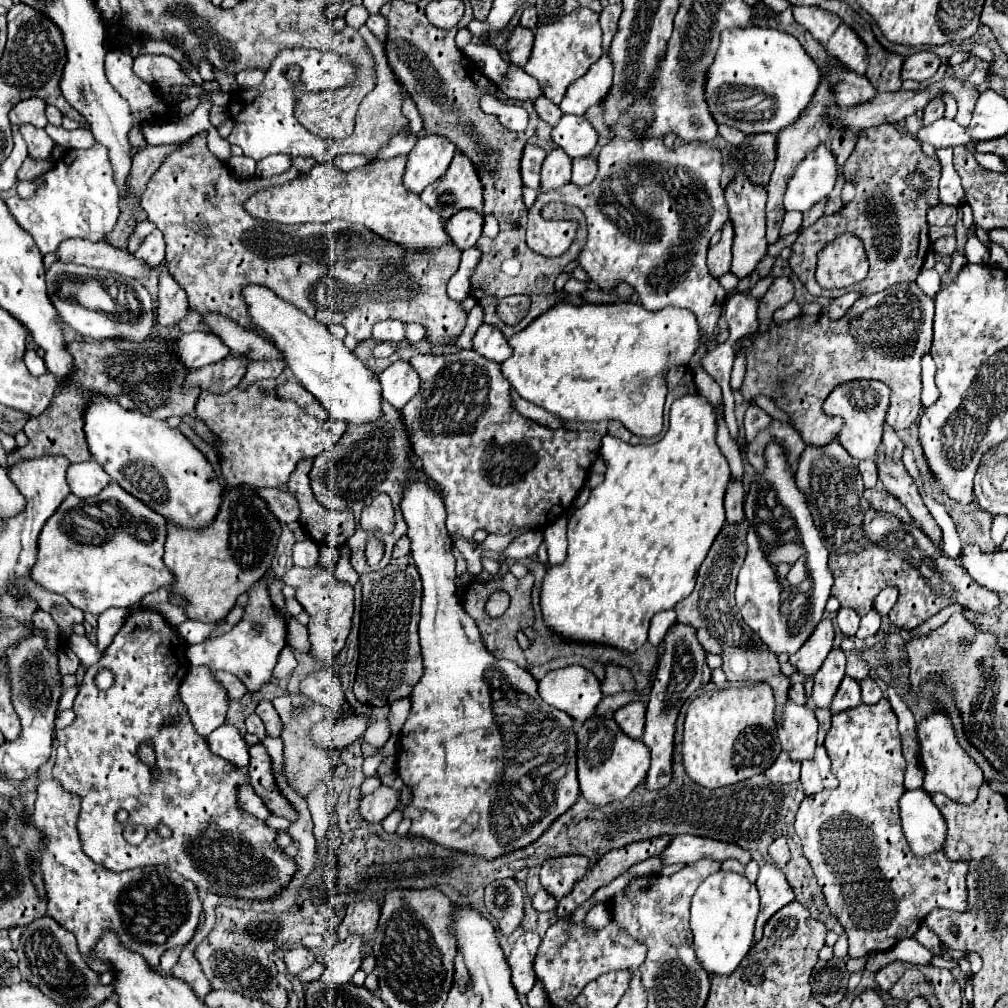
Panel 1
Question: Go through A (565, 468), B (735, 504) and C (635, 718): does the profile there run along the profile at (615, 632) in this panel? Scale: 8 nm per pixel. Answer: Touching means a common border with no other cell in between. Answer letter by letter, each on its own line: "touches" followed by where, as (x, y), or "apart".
A: touches (600, 446)
B: touches (723, 500)
C: apart

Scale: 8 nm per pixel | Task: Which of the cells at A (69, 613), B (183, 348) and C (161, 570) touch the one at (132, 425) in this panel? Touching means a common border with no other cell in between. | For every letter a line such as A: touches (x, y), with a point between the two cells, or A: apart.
A: apart
B: apart
C: touches (141, 500)

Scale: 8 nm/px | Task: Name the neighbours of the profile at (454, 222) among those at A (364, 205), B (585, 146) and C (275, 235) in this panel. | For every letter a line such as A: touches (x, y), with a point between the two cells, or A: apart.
A: touches (446, 231)
B: apart
C: touches (456, 246)

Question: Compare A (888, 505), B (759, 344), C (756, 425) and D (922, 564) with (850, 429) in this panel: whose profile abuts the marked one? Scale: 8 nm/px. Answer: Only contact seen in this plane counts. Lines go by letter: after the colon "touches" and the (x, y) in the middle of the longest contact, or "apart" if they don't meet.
A: apart
B: touches (848, 382)
C: apart
D: touches (847, 451)

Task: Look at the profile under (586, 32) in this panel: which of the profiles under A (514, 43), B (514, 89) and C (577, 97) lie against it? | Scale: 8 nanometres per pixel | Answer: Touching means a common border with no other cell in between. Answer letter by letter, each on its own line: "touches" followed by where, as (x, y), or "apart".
A: touches (531, 49)
B: touches (536, 79)
C: touches (581, 77)

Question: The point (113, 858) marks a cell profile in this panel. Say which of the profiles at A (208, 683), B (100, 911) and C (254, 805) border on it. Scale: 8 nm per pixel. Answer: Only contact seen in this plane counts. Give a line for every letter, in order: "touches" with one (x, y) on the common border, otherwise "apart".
A: touches (186, 706)
B: touches (106, 867)
C: touches (244, 808)

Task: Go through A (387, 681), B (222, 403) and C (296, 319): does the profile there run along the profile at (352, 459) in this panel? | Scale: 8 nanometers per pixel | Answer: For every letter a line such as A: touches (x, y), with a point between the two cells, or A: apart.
A: touches (375, 570)
B: touches (334, 444)
C: touches (370, 420)

